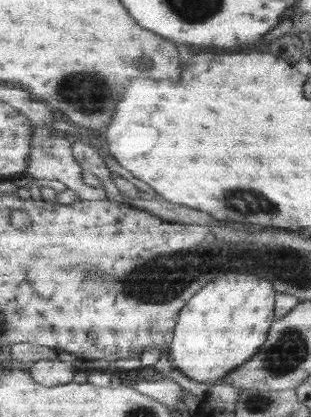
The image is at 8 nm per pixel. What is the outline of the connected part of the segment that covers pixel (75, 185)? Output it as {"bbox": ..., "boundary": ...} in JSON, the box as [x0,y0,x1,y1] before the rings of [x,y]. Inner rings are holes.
{"bbox":[29,128,109,201],"boundary":[[[36,128],[34,144],[32,144],[32,158],[30,158],[29,172],[38,179],[60,180],[71,189],[81,200],[106,201],[109,195],[105,189],[93,188],[85,181],[85,168],[80,164],[74,152],[74,138],[65,138],[52,134],[49,129]]]}

